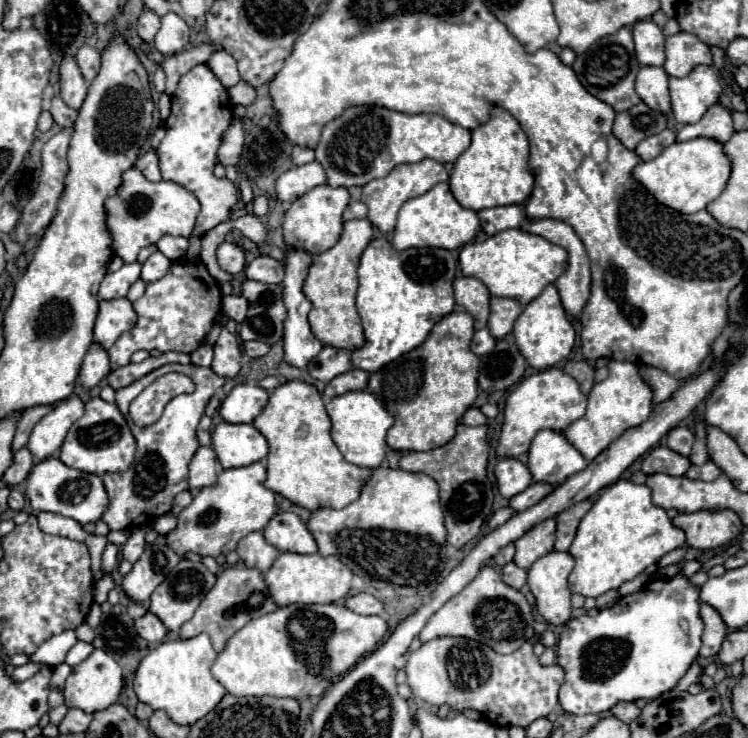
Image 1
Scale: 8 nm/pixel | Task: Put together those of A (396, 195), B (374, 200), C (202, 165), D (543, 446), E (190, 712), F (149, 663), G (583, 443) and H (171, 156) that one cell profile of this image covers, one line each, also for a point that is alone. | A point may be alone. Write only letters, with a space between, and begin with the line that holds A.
A B
C H
D
E F
G

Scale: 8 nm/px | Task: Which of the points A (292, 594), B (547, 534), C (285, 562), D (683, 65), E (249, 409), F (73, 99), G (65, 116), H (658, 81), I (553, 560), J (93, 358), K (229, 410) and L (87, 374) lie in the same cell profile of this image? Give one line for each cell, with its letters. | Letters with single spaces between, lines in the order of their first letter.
A C
B
D
E K
F
G
H
I
J L

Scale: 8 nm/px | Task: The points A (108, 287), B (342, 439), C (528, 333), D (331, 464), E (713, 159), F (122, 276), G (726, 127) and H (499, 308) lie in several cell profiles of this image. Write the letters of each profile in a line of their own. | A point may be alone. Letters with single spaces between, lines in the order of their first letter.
A F
B
C
D
E
G
H

